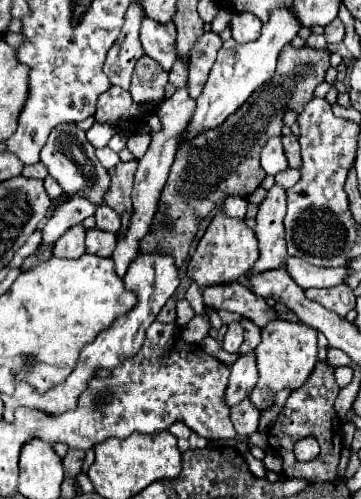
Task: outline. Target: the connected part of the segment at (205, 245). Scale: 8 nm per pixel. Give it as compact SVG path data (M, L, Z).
M217 213L187 265L187 275L199 287L213 287L213 283L243 281L243 277L251 271L253 263L257 261L257 255L259 255L259 247L257 247L255 233L241 219L231 219L225 217L223 213Z

